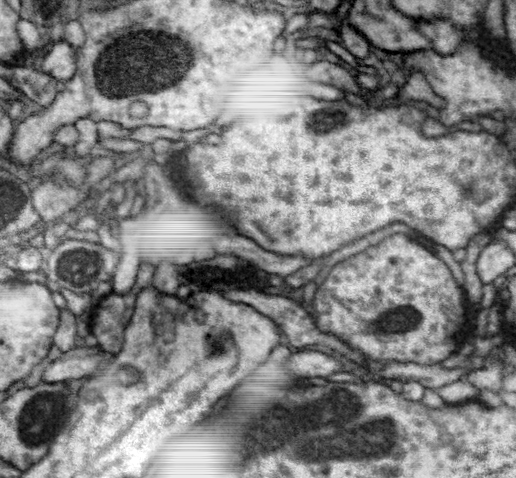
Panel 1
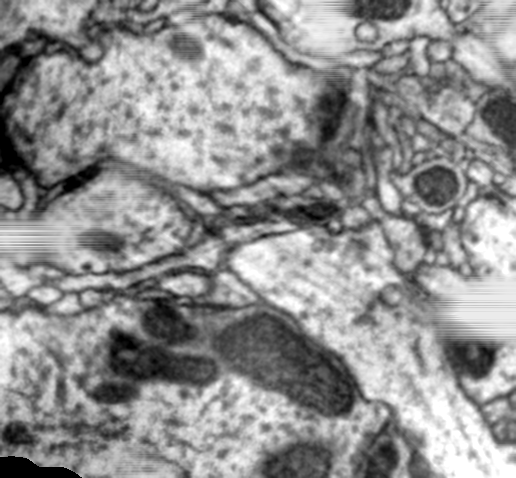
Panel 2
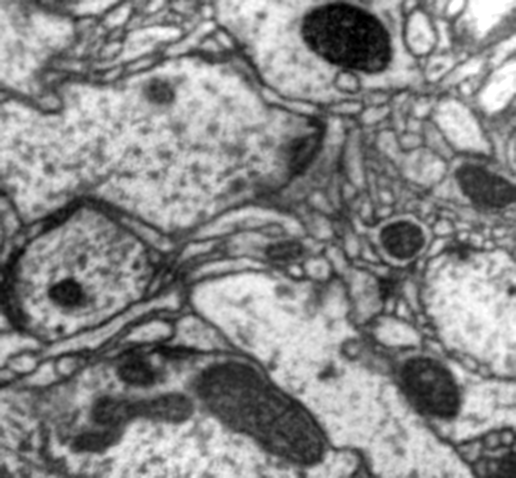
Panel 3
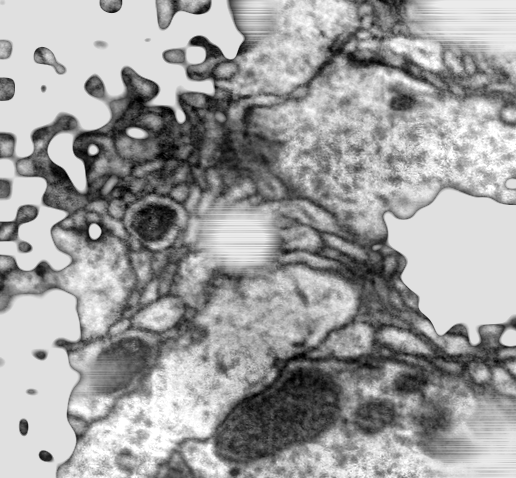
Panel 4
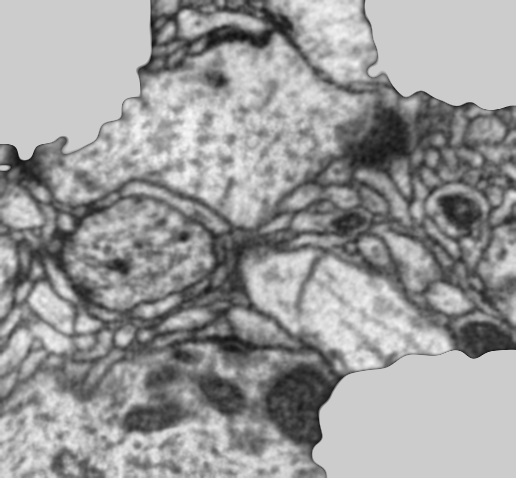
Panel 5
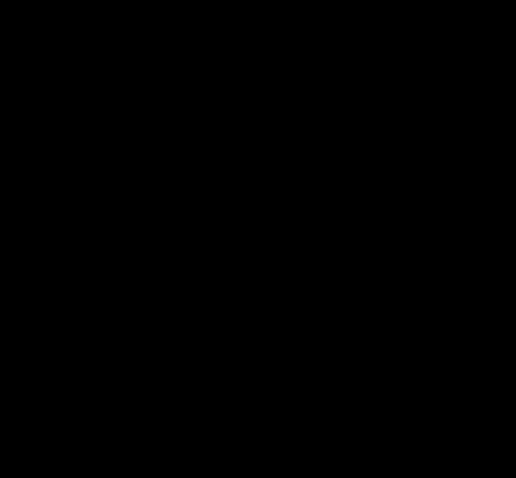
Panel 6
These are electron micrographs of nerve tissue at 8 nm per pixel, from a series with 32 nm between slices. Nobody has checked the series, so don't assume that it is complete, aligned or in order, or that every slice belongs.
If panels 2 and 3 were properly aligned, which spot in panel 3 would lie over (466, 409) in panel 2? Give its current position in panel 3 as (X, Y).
(443, 449)

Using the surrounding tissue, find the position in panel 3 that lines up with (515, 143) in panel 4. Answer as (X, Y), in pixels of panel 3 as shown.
(50, 133)

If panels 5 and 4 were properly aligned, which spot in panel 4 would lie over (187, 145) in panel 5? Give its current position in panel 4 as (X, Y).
(430, 166)

